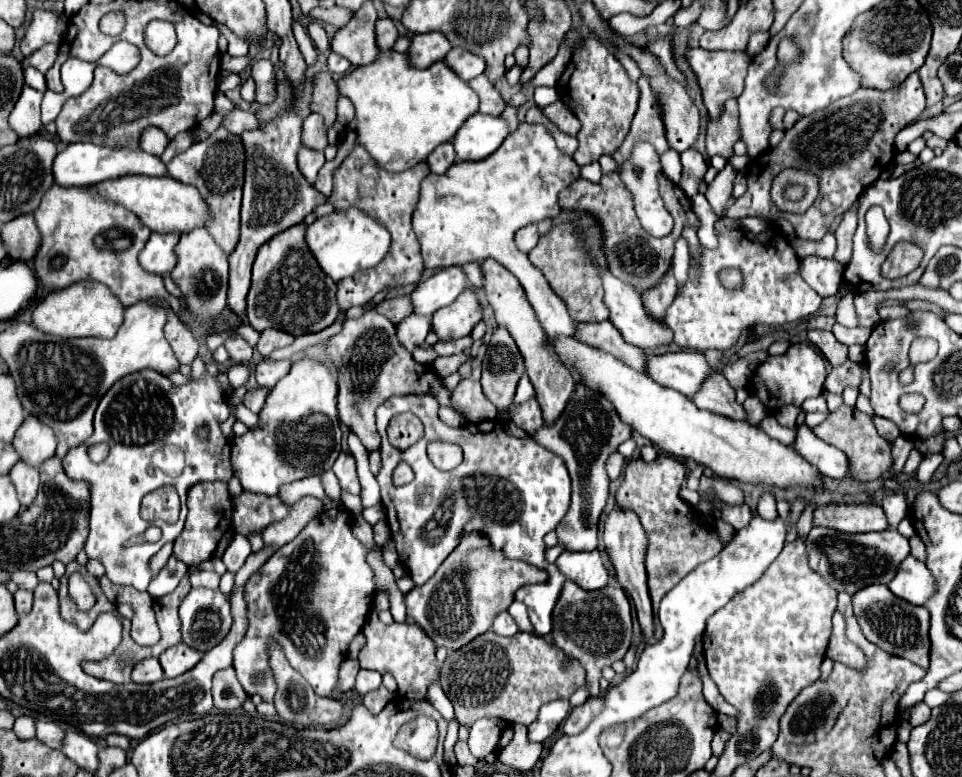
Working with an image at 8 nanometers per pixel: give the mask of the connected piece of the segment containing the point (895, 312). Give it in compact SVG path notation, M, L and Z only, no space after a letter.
M900 304L882 306L878 309L878 314L882 321L893 320L895 318L906 318L910 312Z

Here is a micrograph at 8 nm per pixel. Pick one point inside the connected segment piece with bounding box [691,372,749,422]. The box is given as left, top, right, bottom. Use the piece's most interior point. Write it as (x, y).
(717, 396)

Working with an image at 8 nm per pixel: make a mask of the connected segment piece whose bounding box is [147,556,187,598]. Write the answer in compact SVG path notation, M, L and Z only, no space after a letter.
M171 556L169 562L165 564L165 568L153 578L153 584L149 584L147 592L149 592L153 598L171 594L171 592L177 588L179 580L183 578L185 570L187 570L187 566L185 566L181 560L177 560L175 556Z

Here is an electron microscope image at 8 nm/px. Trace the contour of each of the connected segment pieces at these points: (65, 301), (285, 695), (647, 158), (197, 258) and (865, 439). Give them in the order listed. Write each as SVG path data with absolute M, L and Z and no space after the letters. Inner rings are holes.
M87 280L51 292L33 310L33 326L41 328L41 332L49 332L59 338L77 338L77 336L113 338L119 326L123 324L123 316L125 316L123 302L105 284Z
M273 646L271 648L271 662L269 662L273 674L275 674L275 682L277 682L277 694L275 694L275 708L277 708L277 714L281 718L283 724L291 724L295 728L317 728L323 726L323 728L333 728L335 724L339 724L343 720L343 702L339 700L329 700L329 698L321 698L313 692L313 688L307 684L307 680L303 680L303 676L299 672L295 672L287 658L283 656L283 652Z
M637 144L637 148L633 150L633 156L625 162L625 168L621 170L621 178L627 184L627 188L633 192L635 196L635 212L641 220L641 226L653 234L653 236L665 236L671 232L673 228L673 218L671 214L665 210L663 200L657 192L657 172L661 170L659 164L659 156L653 152L653 148L649 148L647 144Z
M195 228L181 234L177 244L177 268L173 268L171 278L181 288L185 308L193 312L197 320L213 320L227 306L227 276L229 276L229 260L227 254L219 248L213 236L205 228ZM205 274L211 274L215 282L205 284Z
M841 404L835 412L831 412L827 416L825 422L815 426L813 432L821 440L825 440L827 444L831 444L835 448L841 448L849 456L849 460L853 464L853 476L851 476L853 480L871 482L871 480L881 478L881 472L891 468L891 444L877 434L873 418L869 414L859 412L857 408Z

